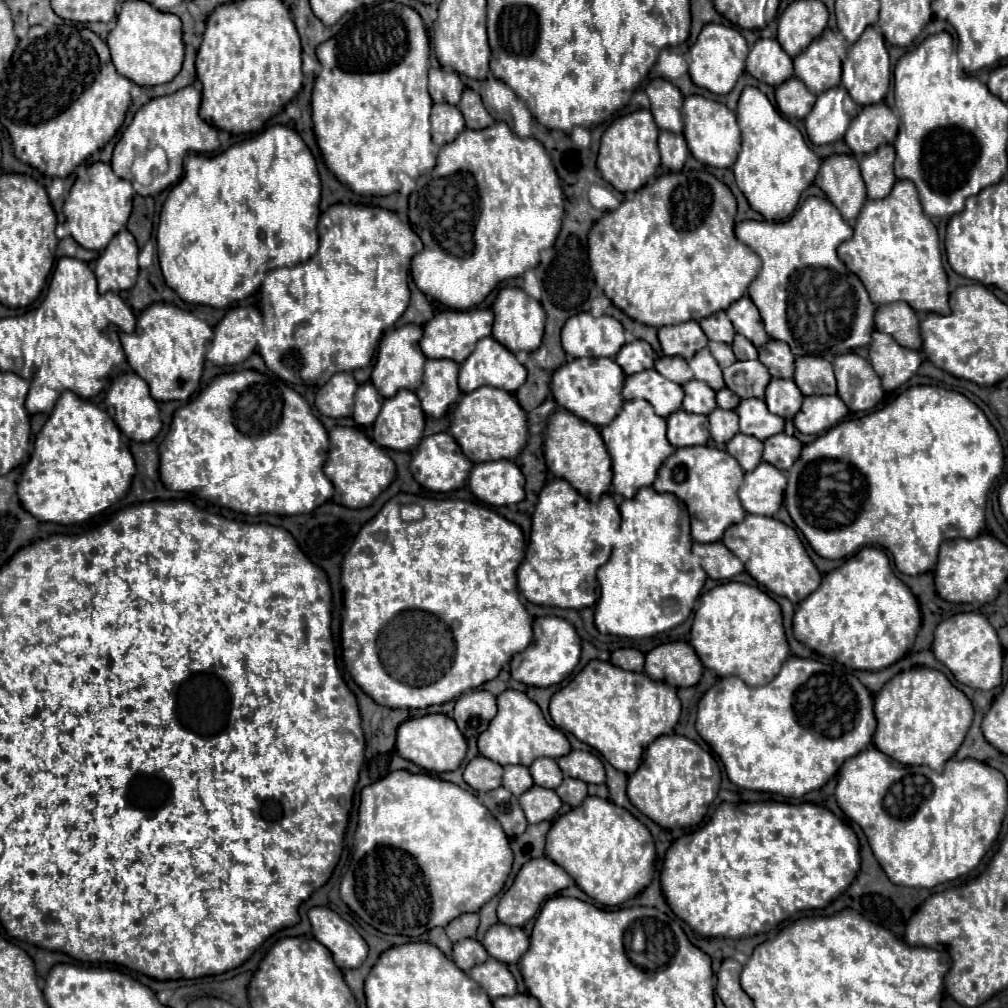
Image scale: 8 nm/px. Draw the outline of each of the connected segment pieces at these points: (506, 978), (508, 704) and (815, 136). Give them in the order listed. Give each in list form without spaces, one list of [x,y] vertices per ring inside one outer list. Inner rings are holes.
[[[488,958],[484,964],[472,968],[468,972],[472,980],[476,980],[486,994],[494,1000],[500,996],[514,996],[516,994],[516,982],[508,970],[506,964],[500,964],[498,960]]]
[[[506,690],[498,696],[498,714],[492,720],[492,724],[478,736],[478,750],[482,756],[498,762],[500,766],[506,764],[520,764],[520,766],[530,766],[536,758],[562,758],[570,752],[570,744],[566,736],[550,726],[538,704],[532,702],[524,692],[518,690]]]
[[[836,86],[820,94],[804,120],[810,142],[822,146],[842,140],[846,128],[858,114],[858,109],[844,86]]]

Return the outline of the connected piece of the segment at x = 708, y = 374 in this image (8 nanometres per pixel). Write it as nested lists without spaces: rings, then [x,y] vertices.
[[[702,348],[688,364],[690,364],[690,368],[692,368],[696,380],[706,382],[712,390],[722,390],[722,388],[724,388],[722,370],[720,370],[720,366],[716,364],[714,356],[708,352],[708,348]]]

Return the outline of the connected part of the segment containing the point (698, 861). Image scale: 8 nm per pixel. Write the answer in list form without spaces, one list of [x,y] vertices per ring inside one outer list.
[[[724,802],[708,824],[678,838],[668,848],[660,884],[672,912],[700,938],[744,938],[772,930],[798,910],[826,908],[852,884],[858,868],[858,838],[828,808],[810,802]]]

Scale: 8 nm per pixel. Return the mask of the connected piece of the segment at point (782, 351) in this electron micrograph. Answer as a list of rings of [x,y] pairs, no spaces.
[[[768,340],[758,348],[760,362],[770,370],[772,378],[792,378],[794,376],[794,356],[784,342]]]

